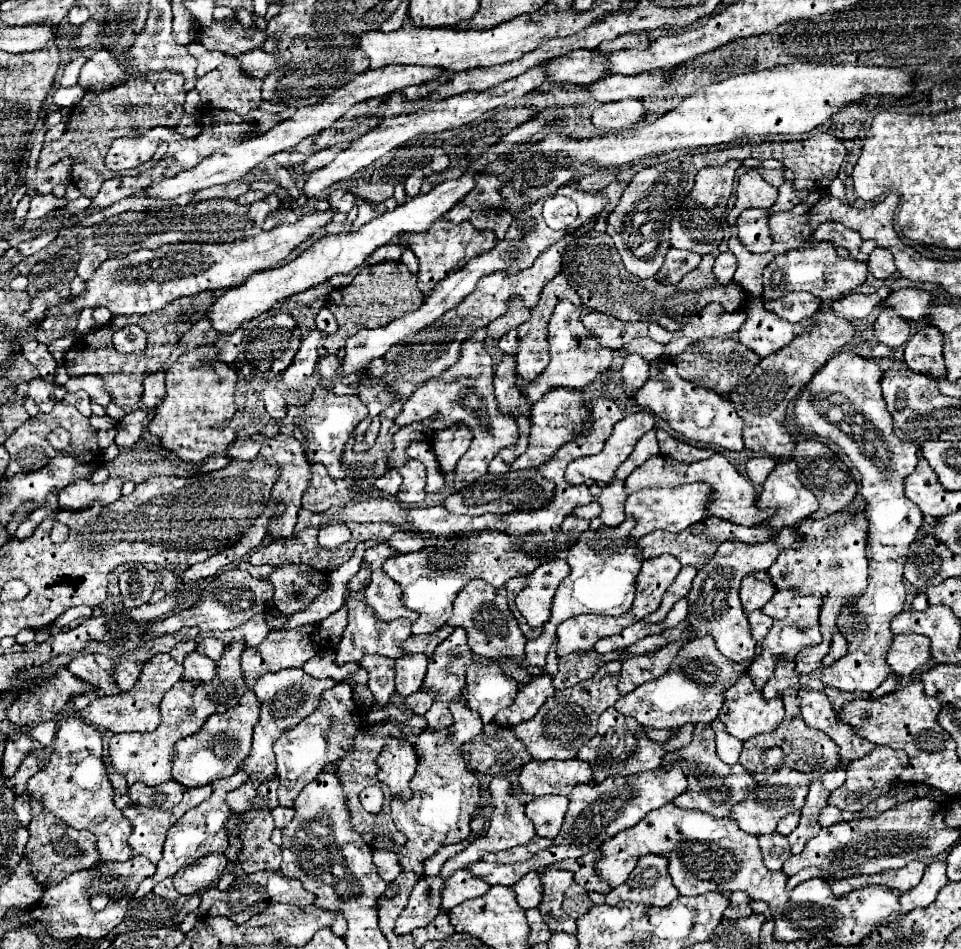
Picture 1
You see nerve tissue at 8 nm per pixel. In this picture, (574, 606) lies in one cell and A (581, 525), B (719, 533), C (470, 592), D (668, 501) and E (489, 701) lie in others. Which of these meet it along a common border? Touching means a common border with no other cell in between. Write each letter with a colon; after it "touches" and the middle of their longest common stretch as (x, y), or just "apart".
A: touches (579, 535)
B: touches (636, 553)
C: touches (515, 658)
D: touches (632, 529)
E: touches (507, 674)

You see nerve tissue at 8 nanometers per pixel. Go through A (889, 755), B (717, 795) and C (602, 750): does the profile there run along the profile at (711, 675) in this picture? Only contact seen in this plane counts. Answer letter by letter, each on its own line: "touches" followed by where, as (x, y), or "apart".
A: apart
B: touches (702, 721)
C: touches (627, 716)

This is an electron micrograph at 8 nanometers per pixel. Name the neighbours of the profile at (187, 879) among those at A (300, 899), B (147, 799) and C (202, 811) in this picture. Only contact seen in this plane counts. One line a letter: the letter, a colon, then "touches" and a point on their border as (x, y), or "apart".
A: touches (207, 888)
B: apart
C: touches (195, 861)

